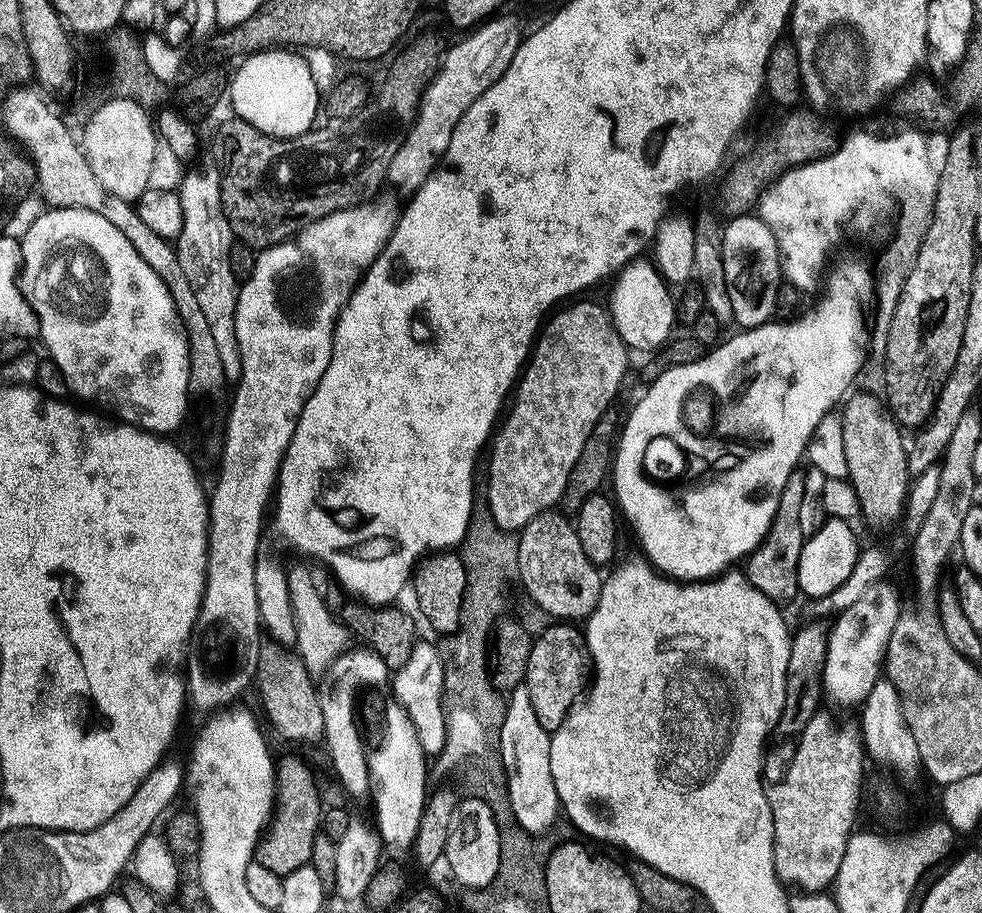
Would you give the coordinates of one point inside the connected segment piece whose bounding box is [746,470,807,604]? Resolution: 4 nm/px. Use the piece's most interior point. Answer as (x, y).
(773, 569)

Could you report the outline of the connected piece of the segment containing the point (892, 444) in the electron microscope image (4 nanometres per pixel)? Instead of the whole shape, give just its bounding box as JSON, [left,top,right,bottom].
[842,396,914,528]

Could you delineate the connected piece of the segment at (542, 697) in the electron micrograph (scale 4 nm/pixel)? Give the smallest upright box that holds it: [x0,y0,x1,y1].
[526,622,593,733]

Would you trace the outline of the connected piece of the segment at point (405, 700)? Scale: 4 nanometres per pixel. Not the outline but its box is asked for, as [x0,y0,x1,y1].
[392,641,447,756]

